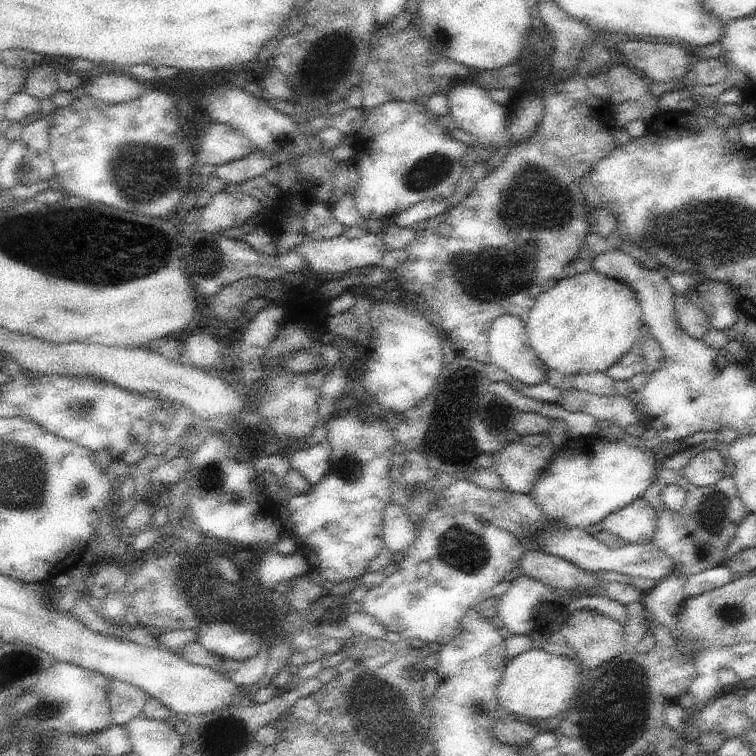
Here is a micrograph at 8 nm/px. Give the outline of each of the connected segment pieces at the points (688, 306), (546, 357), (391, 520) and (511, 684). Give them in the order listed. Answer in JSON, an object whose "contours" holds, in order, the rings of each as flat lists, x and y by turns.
{"contours":[[[683,294,673,296,673,308,675,308,675,320,687,336,691,336,695,340,703,340,703,336,707,336,707,332,711,330,711,320,709,320,707,312,699,310,695,304,687,302,687,298]],[[591,268,589,272,573,274,571,278,561,278,553,288,545,290,533,304,525,326,533,352,537,352,537,358,547,368,553,368,565,376,591,374,605,372,609,366,619,362,633,348,633,344,637,344,637,340,641,340,639,330,643,326,643,312,635,290,629,284,609,278,603,272]],[[395,502,385,508,383,514,383,544,389,548,393,554,401,552,405,554,407,550,413,548,417,540,419,530,413,526,413,518]],[[527,650,507,662,503,678,497,686,497,704,501,712,527,716,527,718,551,718,567,710,575,690,579,686,579,666,567,658,545,650]]]}

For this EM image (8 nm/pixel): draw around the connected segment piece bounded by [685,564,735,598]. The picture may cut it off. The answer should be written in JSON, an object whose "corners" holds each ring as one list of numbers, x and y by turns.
{"corners":[[727,564,715,566,711,570,705,570,695,576,689,576,685,582,685,598,695,598,705,592,717,590,731,580,735,580,735,572,731,572,731,568]]}

